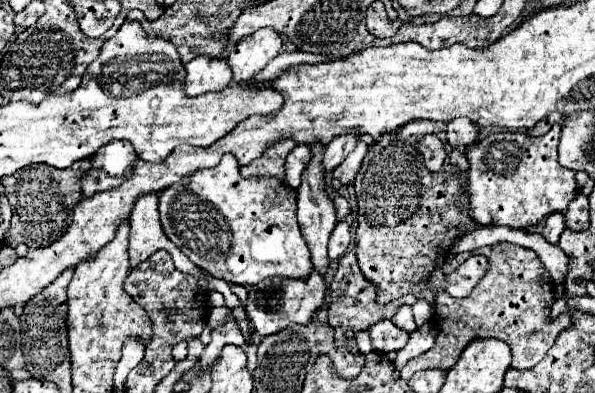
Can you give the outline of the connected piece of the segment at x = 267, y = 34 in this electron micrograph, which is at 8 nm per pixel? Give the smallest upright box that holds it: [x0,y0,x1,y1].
[229,28,283,80]

